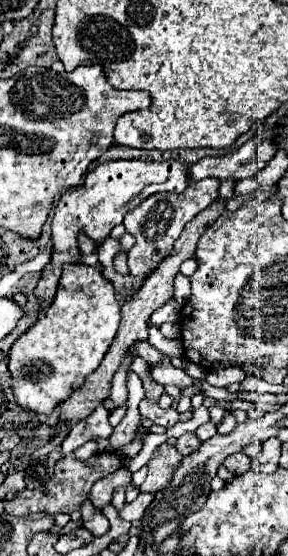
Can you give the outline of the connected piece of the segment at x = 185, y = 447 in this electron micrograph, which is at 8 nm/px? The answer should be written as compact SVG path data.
M187 433L187 435L183 435L183 437L179 437L177 439L177 451L185 457L185 455L189 455L191 451L195 451L197 449L197 435L195 433Z

